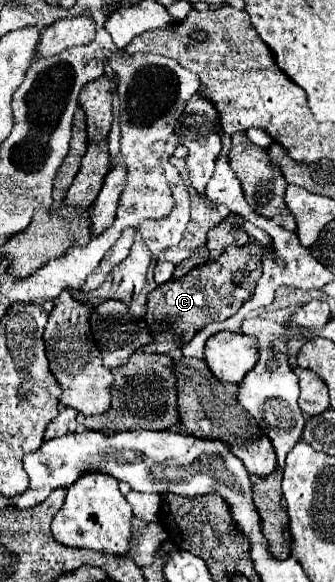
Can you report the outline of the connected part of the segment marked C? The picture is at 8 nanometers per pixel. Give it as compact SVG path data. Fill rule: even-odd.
M251 241L243 247L227 247L219 259L207 261L181 279L173 279L165 285L159 285L147 297L147 315L153 331L153 343L145 345L145 353L169 353L187 345L197 331L207 323L225 321L237 313L237 309L253 295L255 283L261 277L261 261L267 255L267 249L257 241Z

